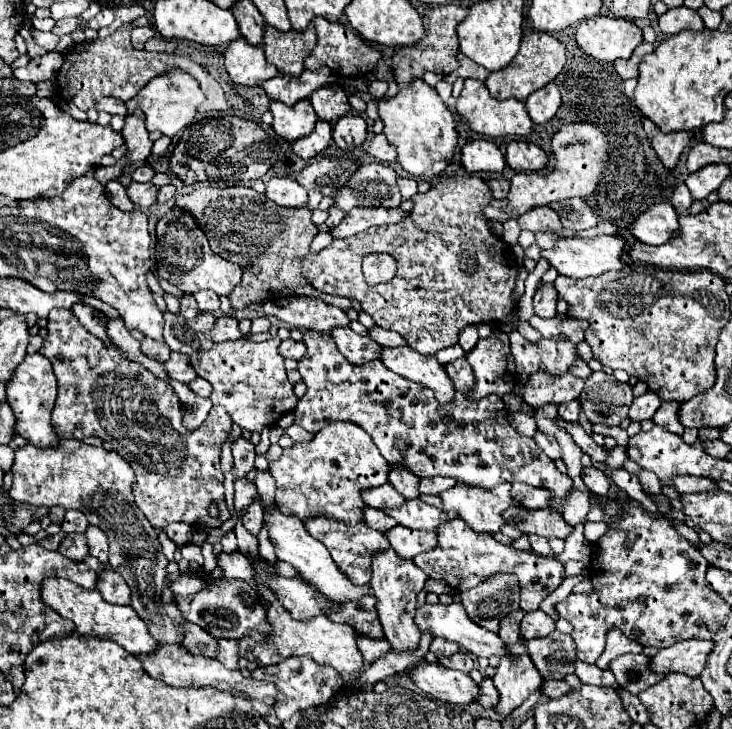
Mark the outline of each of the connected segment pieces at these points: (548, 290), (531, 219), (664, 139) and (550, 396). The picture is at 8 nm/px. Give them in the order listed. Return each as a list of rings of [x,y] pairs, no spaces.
[[[541,284],[533,296],[535,314],[541,318],[553,318],[557,312],[555,302],[557,302],[557,290],[553,288],[553,284]]]
[[[541,206],[541,208],[533,208],[527,214],[523,214],[517,224],[521,226],[521,230],[529,230],[529,232],[553,232],[553,230],[561,230],[561,222],[557,212],[553,212],[549,206]]]
[[[643,120],[643,128],[647,134],[647,140],[651,144],[651,148],[655,150],[655,154],[659,156],[661,164],[667,170],[673,170],[679,162],[681,152],[687,148],[689,144],[689,132],[673,132],[673,134],[665,134],[661,130],[657,130],[657,126],[651,120]]]
[[[537,372],[529,378],[529,382],[525,386],[525,402],[535,408],[545,406],[549,402],[555,402],[555,404],[571,402],[571,400],[579,398],[583,384],[585,382],[581,378],[575,378],[569,372],[565,372],[557,378]]]

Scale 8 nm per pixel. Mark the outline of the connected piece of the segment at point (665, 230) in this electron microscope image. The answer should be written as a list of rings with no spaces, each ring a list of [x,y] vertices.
[[[663,202],[663,204],[655,204],[651,208],[647,208],[645,212],[641,212],[641,216],[637,216],[629,228],[629,232],[645,244],[663,244],[667,242],[671,236],[675,236],[675,232],[679,230],[677,224],[677,214],[671,206],[671,202]]]

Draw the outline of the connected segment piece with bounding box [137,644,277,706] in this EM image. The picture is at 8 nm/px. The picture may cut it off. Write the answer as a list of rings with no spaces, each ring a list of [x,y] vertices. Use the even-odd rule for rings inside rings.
[[[161,644],[161,650],[157,650],[157,654],[141,654],[137,656],[145,668],[145,672],[155,678],[161,680],[169,686],[177,686],[177,688],[199,688],[199,686],[215,686],[219,690],[227,690],[235,696],[243,696],[243,698],[257,698],[261,702],[265,702],[267,706],[275,704],[275,686],[271,682],[261,682],[261,680],[253,680],[253,678],[245,678],[239,670],[225,670],[225,666],[221,666],[219,660],[211,660],[205,658],[201,654],[193,654],[189,652],[185,646],[179,644]]]

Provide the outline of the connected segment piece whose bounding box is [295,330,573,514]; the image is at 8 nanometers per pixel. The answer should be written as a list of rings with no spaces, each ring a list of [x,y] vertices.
[[[307,330],[303,344],[307,346],[307,354],[299,362],[299,372],[307,384],[307,394],[297,402],[295,424],[307,432],[315,434],[329,422],[353,422],[373,438],[389,464],[401,464],[419,478],[449,476],[457,482],[481,488],[495,488],[503,482],[541,486],[553,492],[549,504],[561,514],[563,500],[569,496],[569,490],[573,490],[571,478],[559,472],[551,458],[541,454],[533,438],[519,434],[509,424],[505,404],[499,396],[491,394],[479,402],[467,400],[469,386],[475,380],[465,358],[445,364],[457,394],[453,402],[441,404],[435,400],[433,390],[393,374],[381,360],[353,366],[337,350],[329,334]]]

